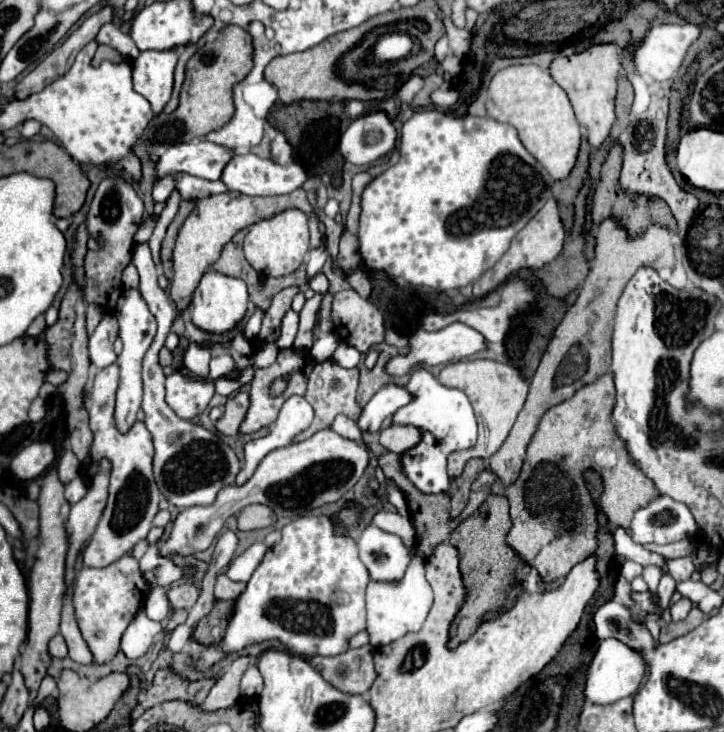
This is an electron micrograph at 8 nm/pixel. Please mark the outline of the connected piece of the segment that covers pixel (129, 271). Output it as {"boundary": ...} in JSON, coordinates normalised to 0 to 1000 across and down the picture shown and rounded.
{"boundary":[[[182,359],[171,367],[171,373],[169,373],[169,387],[171,387],[174,395],[191,389],[191,370],[188,370],[188,365],[185,365]]]}

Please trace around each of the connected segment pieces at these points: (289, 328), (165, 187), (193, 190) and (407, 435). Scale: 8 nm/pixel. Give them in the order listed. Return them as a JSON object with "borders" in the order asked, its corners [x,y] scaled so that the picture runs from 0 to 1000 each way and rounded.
{"borders":[[[[398,425],[395,433],[392,433],[392,439],[390,439],[390,458],[387,458],[387,463],[381,466],[381,471],[384,471],[387,477],[403,474],[406,460],[409,460],[409,452],[412,452],[412,428]]],[[[227,242],[227,247],[218,247],[218,253],[210,261],[213,277],[227,277],[235,269],[238,258],[240,258],[240,245],[238,242]]],[[[260,239],[243,242],[243,258],[249,258],[249,266],[254,272],[282,272],[282,269],[315,261],[307,247],[282,247]]],[[[539,581],[525,592],[533,592],[528,594],[528,611],[550,622],[558,619],[558,613],[566,613],[569,608],[575,608],[575,602],[580,602],[580,589],[564,581]]]]}

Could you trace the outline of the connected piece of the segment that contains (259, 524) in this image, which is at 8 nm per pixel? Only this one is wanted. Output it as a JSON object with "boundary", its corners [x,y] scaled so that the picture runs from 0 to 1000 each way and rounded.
{"boundary":[[[343,690],[329,701],[329,723],[331,725],[365,723],[378,714],[381,714],[381,704],[367,690]]]}

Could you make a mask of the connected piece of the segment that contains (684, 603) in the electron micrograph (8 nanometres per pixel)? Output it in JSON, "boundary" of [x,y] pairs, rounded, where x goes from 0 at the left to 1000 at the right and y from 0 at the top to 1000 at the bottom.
{"boundary":[[[939,818],[939,821],[934,821],[928,829],[925,829],[925,843],[928,843],[928,848],[939,848],[939,846],[945,846],[948,840],[950,840],[950,835],[956,832],[956,824],[950,821],[950,818]]]}

